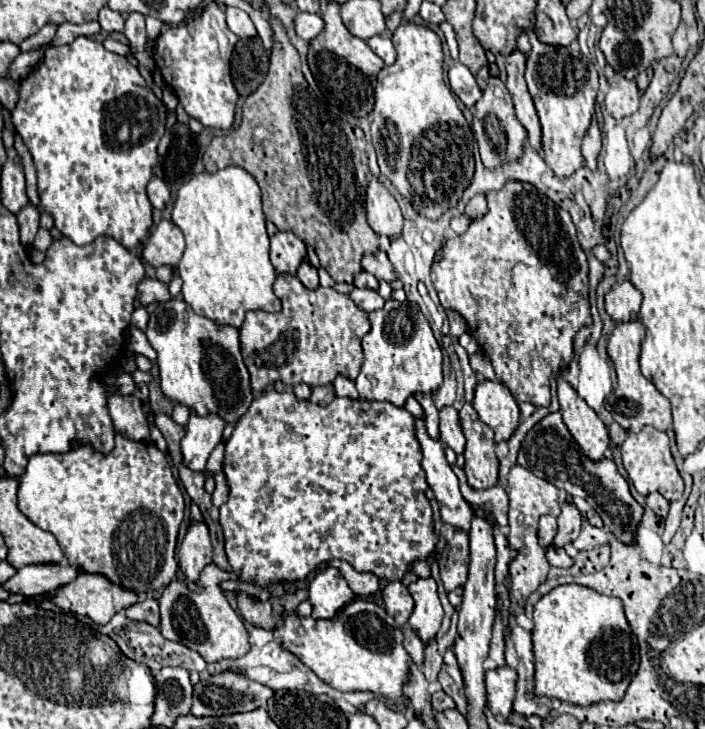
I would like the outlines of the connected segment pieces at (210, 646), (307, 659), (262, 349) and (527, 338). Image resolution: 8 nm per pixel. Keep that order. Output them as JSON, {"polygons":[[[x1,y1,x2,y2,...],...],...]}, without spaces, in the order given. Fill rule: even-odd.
{"polygons":[[[209,564,201,572,201,580,199,580,199,584,203,586,203,592,199,592,199,594,189,592,183,582,173,580,165,588,165,592,159,600,159,606,161,606,159,630,161,630,161,634,167,640,181,642,187,648,193,648,207,662,219,662,225,658,241,658,249,652,247,630,243,626,241,616,231,608,225,594,221,592,221,588,219,588,221,580,229,580,229,574,223,572,221,568,217,568,215,564]],[[353,600,345,606,345,618,329,620,317,620,313,616,301,618,293,610,283,612,283,622,273,630,273,638,331,688,341,692,369,690,377,696,391,698,397,704,405,704,401,686,407,678,411,658,403,648,401,628,375,602]],[[279,274,273,286,277,298,281,300,279,312,247,312,243,326,239,328,239,340,241,340,241,354,245,360,245,366,251,374,251,388,253,392,263,392,269,384,275,380,281,380,285,386,295,384,309,384,311,388,333,384,333,380,341,374,349,380,355,380,363,362,363,350,361,340,365,334,369,334,369,314,357,304,353,304,349,294,339,294,335,288,315,288,309,290,301,284,297,274]],[[509,180,509,182,505,182,505,186,501,190,487,192,487,212,481,218,473,220,471,226,467,228,467,232,447,240,445,252,443,252,443,260,435,262,433,268,431,268,431,280,433,280,433,286,435,286,437,294,439,294,441,306,445,310,451,308,451,310,459,312,465,318,465,322,469,326,469,334,477,340,481,350,491,358,495,374,497,374,497,380,503,382,513,392,515,400,517,402,531,402,535,406,549,406,549,400,551,400,549,376,557,374,557,372,561,372,563,368,569,366,569,362,573,358,573,336,577,334,579,328,591,324,587,270,589,270,587,258,585,258,585,254,583,254,583,250,581,250,581,246,577,242,575,226,571,222,569,212,565,212,563,208,553,204,549,198,539,198,539,190,533,184,525,184,525,182,519,182,519,180]]]}

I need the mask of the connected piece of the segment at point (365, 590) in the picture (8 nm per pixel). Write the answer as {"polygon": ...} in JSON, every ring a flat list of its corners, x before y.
{"polygon":[[329,560,328,565,337,568,343,574,349,588,357,596,371,596,379,590,379,578,375,574,361,574,361,572,353,570,353,566,349,566,343,560]]}

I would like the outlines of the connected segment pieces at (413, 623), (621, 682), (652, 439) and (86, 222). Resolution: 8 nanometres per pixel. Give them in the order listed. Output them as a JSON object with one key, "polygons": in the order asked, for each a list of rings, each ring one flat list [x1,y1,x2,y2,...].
{"polygons":[[[433,578,417,580,409,586,409,592,415,600,415,610,407,622,407,626,421,638,423,644,429,644,441,628,443,608,437,596,437,584]],[[565,584,545,594,533,608,533,654,535,654,535,694,559,698,571,704,595,704,601,700,619,702,629,688,629,682,639,670,639,644,629,628,619,598,599,594,579,584]],[[645,426,641,432,629,434,629,438,621,446,621,454,623,454,623,466,627,470,627,476,639,494,647,496,651,492,661,492,669,502,681,498,683,480,671,458,669,438,665,432,659,432,653,426]],[[79,36,75,38,71,44,65,46,51,46,45,52,43,62,39,64,39,68,35,72,31,72,23,82,21,82,21,90,19,90,19,102,15,106,15,110,11,112,13,116,13,124,15,130,21,134,25,146,29,148,35,168,37,168,37,186,39,186,39,210,49,212,55,220,55,226,63,232,63,236,71,238,75,244,91,244,97,236,111,236,115,238,119,244,123,244,125,248,133,250,137,244,143,242,143,238,147,236,149,228,151,228,151,204,147,200,147,182,153,176,153,166,157,162,157,144,165,132,165,106,161,104,161,100,153,94,153,90,145,84,143,76,139,74,139,70,135,66,131,66,127,62,125,56,113,54,109,50,103,48,101,42,89,38,89,36]]]}

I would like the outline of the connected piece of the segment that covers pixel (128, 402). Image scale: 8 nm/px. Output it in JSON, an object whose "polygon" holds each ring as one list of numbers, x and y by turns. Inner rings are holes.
{"polygon":[[109,394,109,412,115,430,125,438,149,440,149,428,141,410,141,402,135,396]]}

